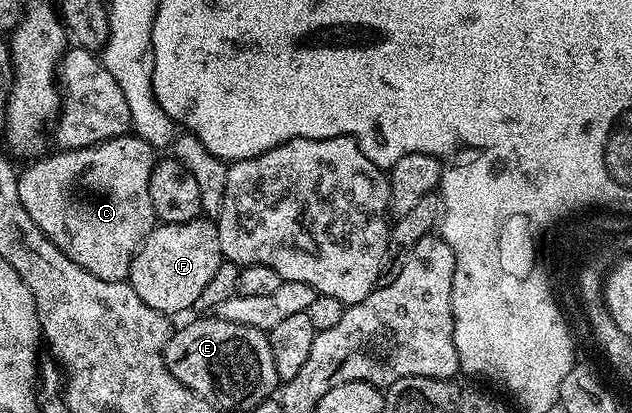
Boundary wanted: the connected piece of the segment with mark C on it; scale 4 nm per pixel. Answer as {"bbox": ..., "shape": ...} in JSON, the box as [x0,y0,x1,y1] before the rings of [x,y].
{"bbox":[18,133,158,280],"shape":[[[129,133],[94,147],[55,153],[29,162],[32,164],[19,172],[18,197],[22,197],[26,213],[70,261],[82,265],[94,277],[127,280],[134,257],[158,223],[150,201],[150,173],[157,152],[145,139]]]}

